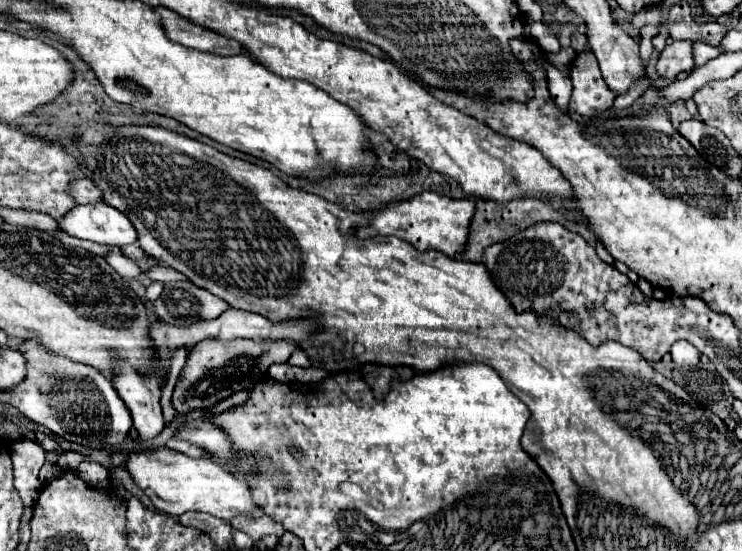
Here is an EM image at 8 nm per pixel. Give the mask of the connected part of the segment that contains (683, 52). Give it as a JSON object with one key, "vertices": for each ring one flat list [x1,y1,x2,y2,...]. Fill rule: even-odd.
{"vertices":[[675,40,665,46,659,56,657,72,671,80,683,70,693,70,693,42,691,40]]}

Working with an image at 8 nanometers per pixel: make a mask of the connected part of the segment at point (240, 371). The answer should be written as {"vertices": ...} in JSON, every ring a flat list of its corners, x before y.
{"vertices":[[203,340,187,356,187,364,177,380,171,404,177,412,191,412,195,408,209,408,221,398,227,398,243,388,253,388,267,372,271,364,285,364,289,356,299,348,287,340]]}

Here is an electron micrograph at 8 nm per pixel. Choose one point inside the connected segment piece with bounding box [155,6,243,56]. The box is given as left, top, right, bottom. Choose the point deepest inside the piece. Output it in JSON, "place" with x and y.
{"place":[178,29]}

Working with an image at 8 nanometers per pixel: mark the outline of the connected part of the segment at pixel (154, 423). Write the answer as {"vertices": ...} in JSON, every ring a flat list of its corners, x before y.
{"vertices":[[121,368,121,372,113,376,113,384,133,416,133,426,139,432,139,440,147,444,159,436,165,428,159,406,161,388,165,384,157,384,157,380,149,380,149,376,133,372,133,368]]}

